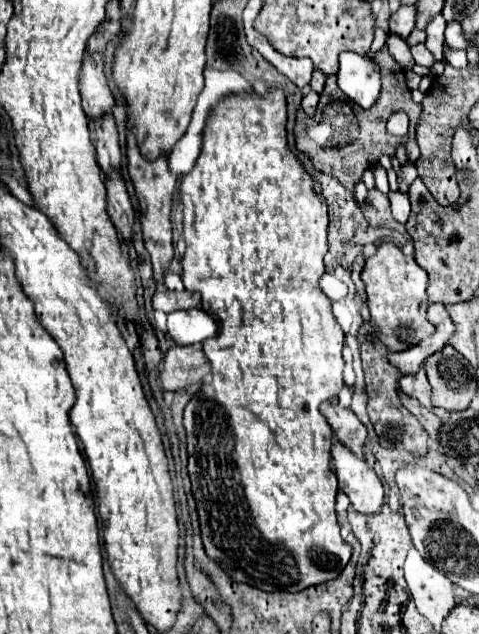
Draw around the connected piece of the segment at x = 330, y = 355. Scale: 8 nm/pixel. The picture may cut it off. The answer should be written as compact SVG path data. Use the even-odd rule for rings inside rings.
M279 89L269 91L267 95L249 93L243 99L239 95L229 95L225 101L221 101L209 115L205 133L203 133L203 151L195 163L195 167L183 177L181 181L181 201L183 201L183 235L185 235L185 255L181 258L182 280L187 291L201 291L201 305L213 315L217 321L219 333L207 341L203 341L203 353L207 355L211 363L213 381L201 385L201 389L191 397L191 401L185 407L183 413L183 427L187 431L187 455L189 455L189 479L191 479L191 491L197 503L199 513L199 525L201 525L201 539L205 553L211 561L215 561L235 583L247 583L255 585L263 591L303 591L311 585L319 585L325 581L335 579L343 567L351 559L351 545L347 545L341 539L339 525L335 519L335 497L337 497L337 477L331 471L331 445L333 435L331 427L325 421L325 417L319 411L319 405L329 401L337 403L337 395L343 387L343 343L345 333L341 325L337 323L331 301L319 287L319 279L325 273L323 257L327 253L327 205L317 189L317 183L309 173L305 173L299 159L293 155L287 143L287 105L285 95ZM247 483L281 483L281 493L287 493L287 499L297 499L297 509L303 509L307 513L307 537L301 541L291 541L291 547L285 541L269 541L265 539L251 515L247 497L245 497L245 485Z

